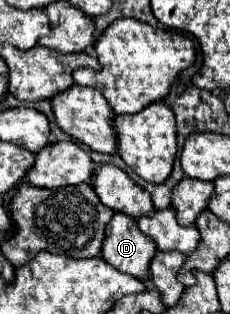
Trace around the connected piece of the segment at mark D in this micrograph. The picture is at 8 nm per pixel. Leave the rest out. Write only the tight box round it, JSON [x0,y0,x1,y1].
[101,213,157,281]

